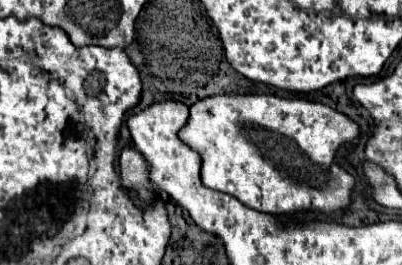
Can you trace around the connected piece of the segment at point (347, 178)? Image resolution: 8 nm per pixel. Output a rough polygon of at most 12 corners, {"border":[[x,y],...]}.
{"border":[[268,94],[190,106],[202,182],[266,214],[338,214],[358,124]]}

